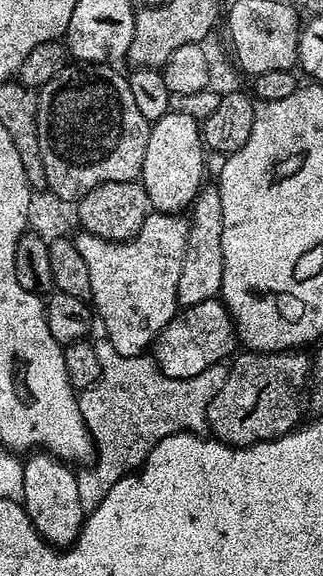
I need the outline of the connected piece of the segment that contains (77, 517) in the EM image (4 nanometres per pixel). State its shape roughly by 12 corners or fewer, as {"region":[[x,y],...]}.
{"region":[[49,454],[24,463],[20,501],[61,550],[84,513],[75,469]]}

